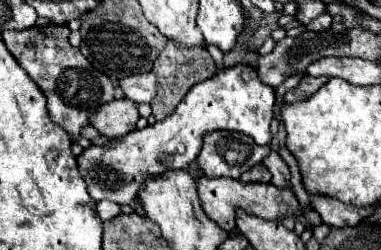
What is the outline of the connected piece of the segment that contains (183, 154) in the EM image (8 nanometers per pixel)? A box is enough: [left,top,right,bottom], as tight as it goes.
[79,64,275,204]

